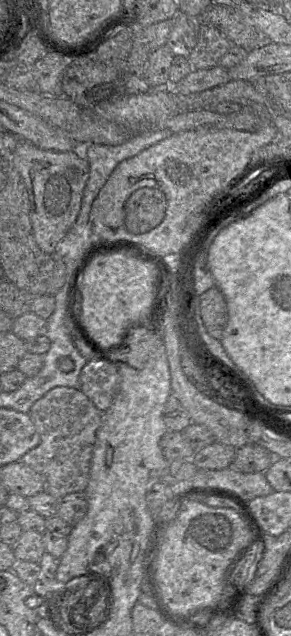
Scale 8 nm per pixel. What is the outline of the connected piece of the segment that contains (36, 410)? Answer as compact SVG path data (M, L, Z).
M55 387L32 405L29 415L40 435L40 442L36 447L26 452L21 461L44 477L43 491L58 500L69 493L85 491L89 481L96 433L101 425L102 414L80 389L69 387Z

